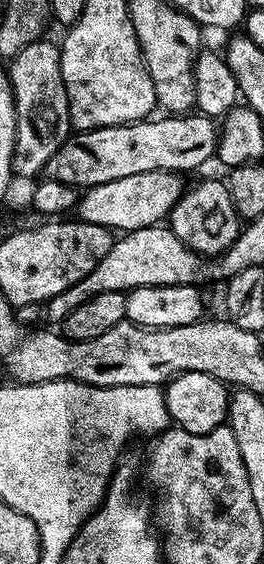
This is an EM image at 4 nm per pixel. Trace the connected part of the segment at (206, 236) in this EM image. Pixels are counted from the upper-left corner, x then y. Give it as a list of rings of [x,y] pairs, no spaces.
[[[224,180],[201,181],[194,189],[193,186],[186,188],[179,203],[175,203],[175,207],[169,212],[167,227],[180,241],[187,243],[191,251],[208,259],[218,257],[231,247],[231,243],[235,243],[235,239],[241,234],[243,222],[235,211],[229,186]]]

